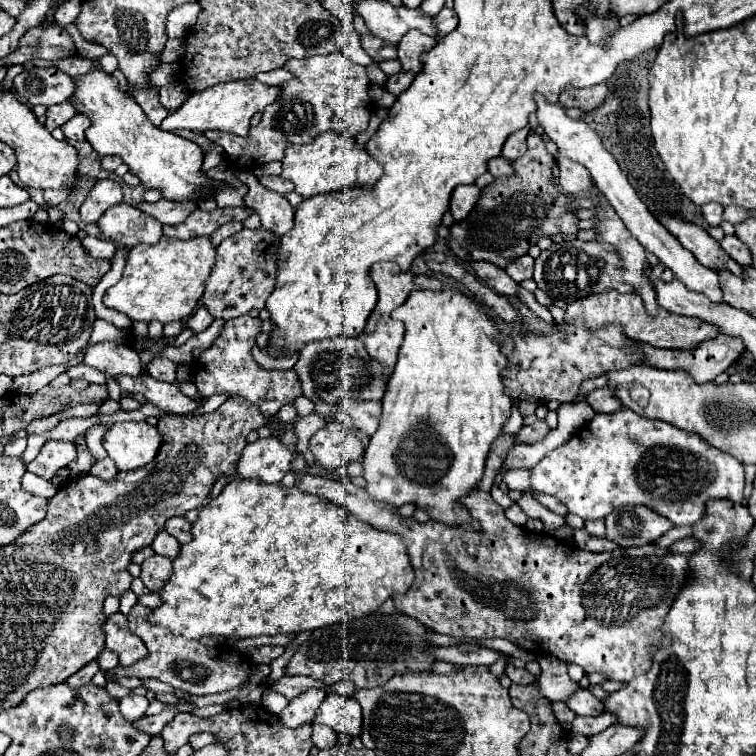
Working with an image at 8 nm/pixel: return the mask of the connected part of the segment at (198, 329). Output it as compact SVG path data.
M200 307L200 309L196 309L192 315L190 315L190 319L186 321L186 327L190 329L190 331L194 331L194 333L202 333L204 329L208 329L210 325L212 325L212 315L204 309L204 307Z

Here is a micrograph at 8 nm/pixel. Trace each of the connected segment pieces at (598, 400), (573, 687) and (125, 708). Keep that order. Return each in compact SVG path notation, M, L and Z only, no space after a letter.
M602 387L602 389L594 389L586 401L590 403L590 407L596 411L596 413L614 413L622 407L620 399L614 395L614 391L610 387Z
M540 655L536 661L542 667L542 675L536 681L538 689L550 701L566 701L580 689L580 683L576 683L568 677L568 665L562 663L560 659L556 659L556 657L552 659L550 655Z
M128 695L128 697L124 697L120 701L120 711L122 711L122 715L128 721L134 721L134 719L138 719L138 717L142 717L146 713L148 705L150 705L150 701L146 697L142 697L142 695Z

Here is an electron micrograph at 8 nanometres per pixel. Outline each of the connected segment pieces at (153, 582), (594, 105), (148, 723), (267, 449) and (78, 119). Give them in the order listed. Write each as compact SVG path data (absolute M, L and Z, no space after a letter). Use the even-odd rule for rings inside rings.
M152 555L142 563L140 579L152 593L158 593L170 579L170 575L172 575L172 559L166 559L162 555Z
M594 85L590 89L568 89L560 95L562 107L578 107L582 111L594 111L604 103L606 85Z
M170 707L170 709L164 709L162 713L158 715L152 715L152 717L142 717L138 723L134 723L136 727L142 727L142 731L146 733L152 733L152 735L160 735L162 727L172 721L176 717L176 713L180 713L176 707Z
M280 437L258 439L246 445L242 459L238 461L238 477L262 479L264 483L280 483L288 471L292 471L294 447L288 447Z
M74 115L74 119L70 119L68 123L62 125L62 131L66 135L66 139L70 141L84 141L84 131L90 127L90 119L84 115Z

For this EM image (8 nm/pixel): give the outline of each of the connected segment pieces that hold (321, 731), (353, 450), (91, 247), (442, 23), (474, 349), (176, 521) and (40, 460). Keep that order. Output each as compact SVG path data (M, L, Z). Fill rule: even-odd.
M314 723L312 725L312 741L314 741L314 745L318 749L326 749L328 745L336 743L336 733L330 727L326 727L326 725Z
M338 421L326 423L310 439L310 451L324 469L334 471L362 457L362 443L356 433Z
M86 235L82 239L82 245L96 259L114 259L114 255L116 255L116 245L112 241L104 241L104 239Z
M444 7L444 9L434 17L434 21L436 21L436 25L438 25L440 37L448 35L448 33L454 31L456 25L458 25L458 17L456 17L456 13L454 13L452 9L446 9L446 7Z
M450 289L442 293L414 291L402 307L392 311L392 319L400 319L406 333L396 369L382 399L384 413L380 427L364 453L366 491L374 499L396 507L416 503L424 507L432 519L442 519L442 523L466 523L470 515L458 505L458 499L476 489L476 483L482 479L490 445L500 435L512 407L510 397L502 391L500 371L506 369L506 357L494 343L498 329L472 299L460 291L452 293Z
M174 517L166 521L166 531L170 535L174 535L180 543L188 543L192 541L192 533L190 533L190 523L184 517Z
M48 441L40 455L26 465L30 473L42 477L42 479L52 479L60 469L68 467L76 459L76 449L70 441Z

